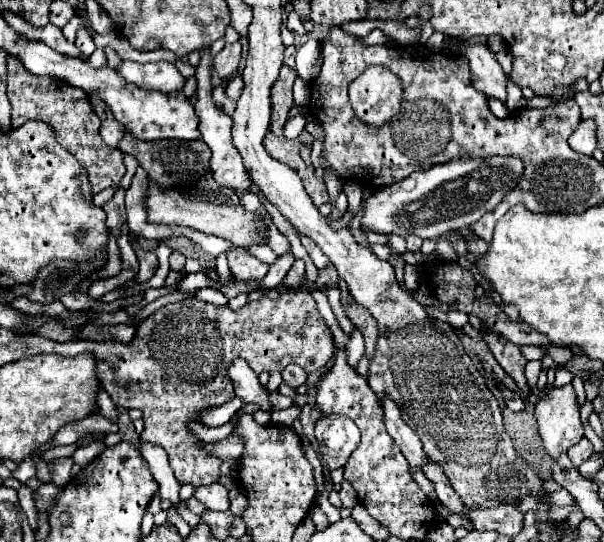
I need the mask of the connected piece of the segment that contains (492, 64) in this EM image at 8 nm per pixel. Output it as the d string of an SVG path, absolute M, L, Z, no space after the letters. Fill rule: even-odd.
M470 45L460 51L470 61L470 73L472 73L472 83L478 87L478 91L486 93L486 97L496 97L506 103L506 81L508 75L496 61L494 53L486 45Z

